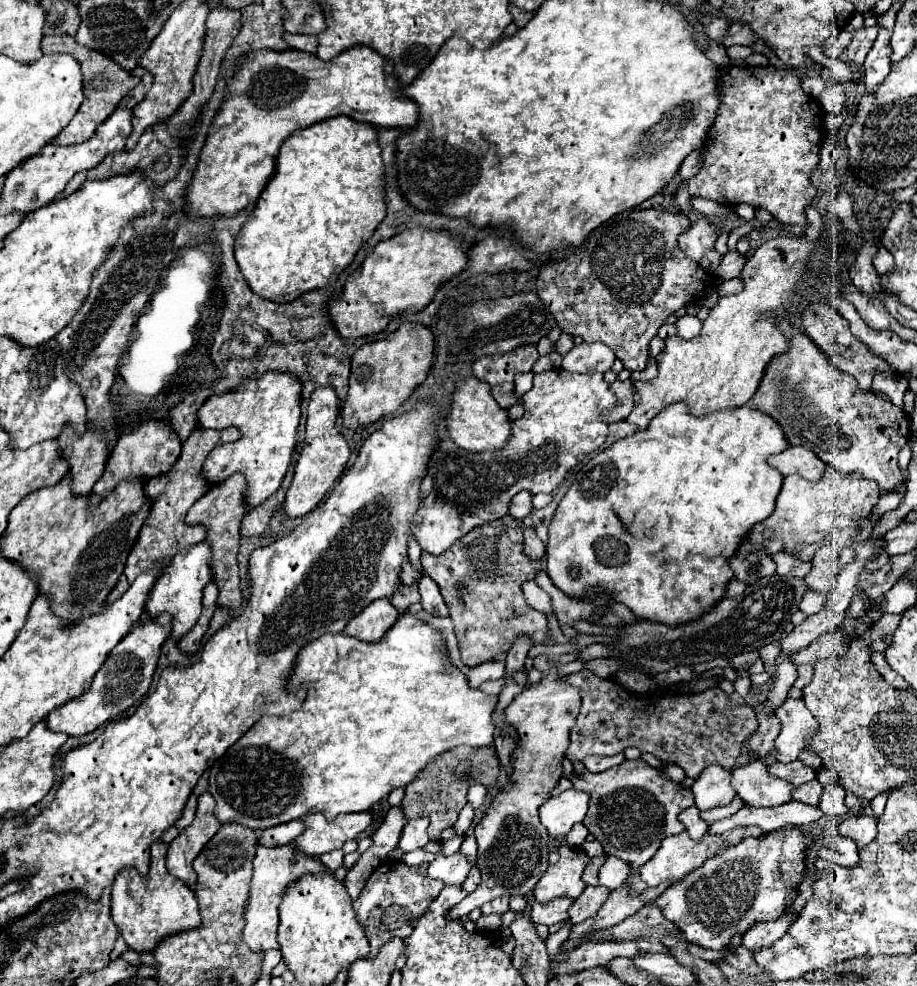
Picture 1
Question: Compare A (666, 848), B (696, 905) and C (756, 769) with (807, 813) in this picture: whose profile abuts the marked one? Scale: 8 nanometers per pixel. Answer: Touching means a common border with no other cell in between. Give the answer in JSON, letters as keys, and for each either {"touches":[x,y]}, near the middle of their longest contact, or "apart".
{"A":{"touches":[735,828]},"B":{"touches":[782,829]},"C":{"touches":[768,806]}}

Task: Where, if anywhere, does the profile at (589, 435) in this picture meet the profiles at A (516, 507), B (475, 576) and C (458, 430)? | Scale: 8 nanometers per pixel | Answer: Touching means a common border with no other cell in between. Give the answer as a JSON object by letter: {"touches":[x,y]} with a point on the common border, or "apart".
{"A":{"touches":[515,495]},"B":{"touches":[463,536]},"C":{"touches":[484,450]}}

